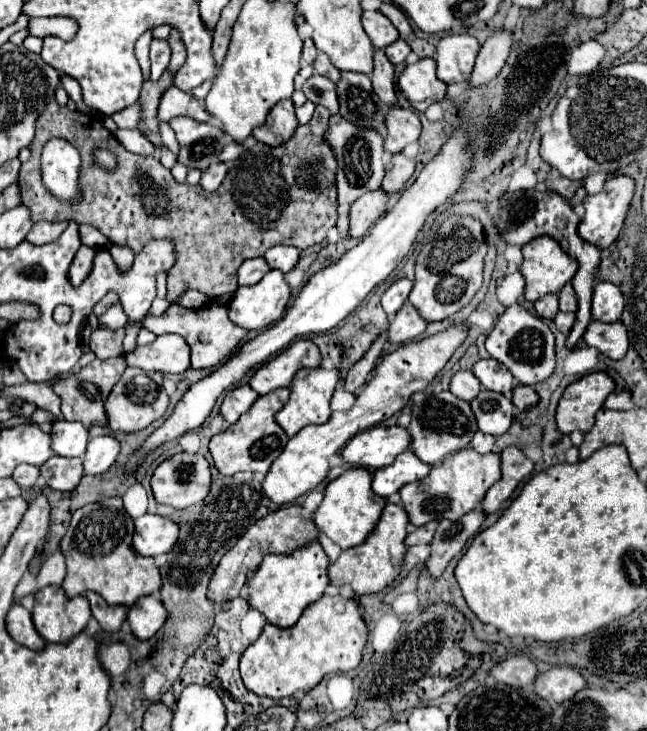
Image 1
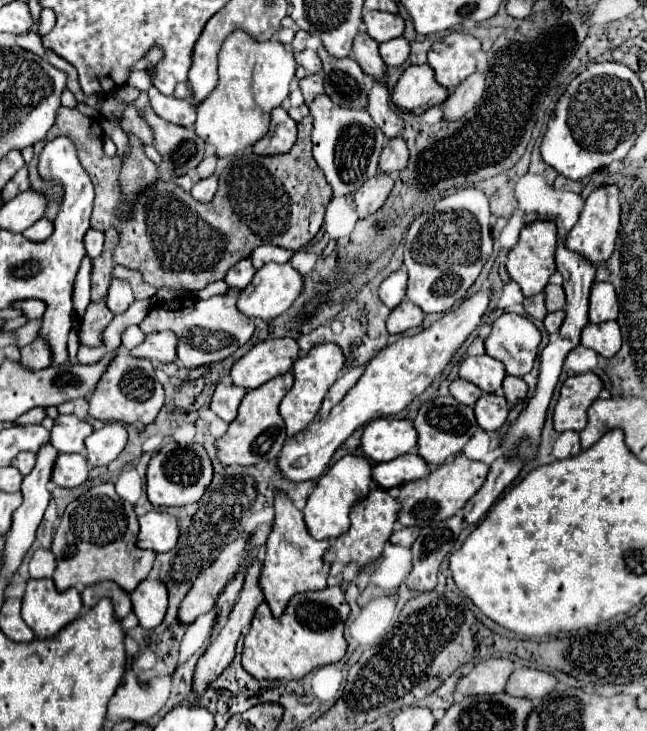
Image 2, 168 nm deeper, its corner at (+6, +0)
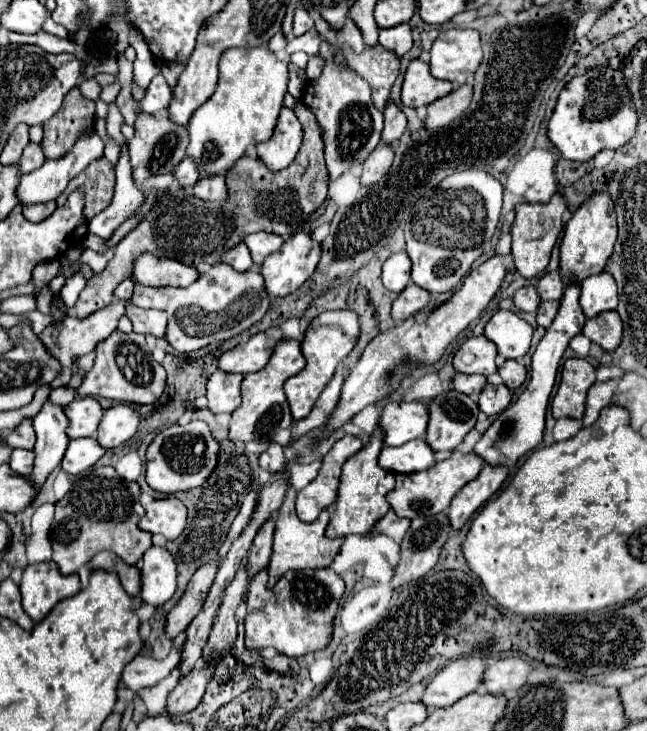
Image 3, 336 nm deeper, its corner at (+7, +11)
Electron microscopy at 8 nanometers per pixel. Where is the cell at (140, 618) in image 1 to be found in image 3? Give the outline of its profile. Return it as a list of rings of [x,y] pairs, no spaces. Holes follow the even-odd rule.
[[[150,546],[142,556],[142,592],[146,604],[162,606],[176,592],[176,560],[162,546]]]

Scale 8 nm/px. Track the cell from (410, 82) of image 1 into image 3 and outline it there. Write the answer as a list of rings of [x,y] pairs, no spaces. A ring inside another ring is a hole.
[[[416,58],[410,62],[406,76],[404,76],[402,102],[404,102],[404,106],[410,106],[410,108],[428,106],[430,102],[450,94],[452,88],[454,88],[452,82],[436,80],[430,74],[430,66],[426,62],[422,62],[420,58]]]

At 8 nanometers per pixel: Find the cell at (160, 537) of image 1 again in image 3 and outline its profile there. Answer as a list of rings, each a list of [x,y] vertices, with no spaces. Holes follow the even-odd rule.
[[[176,496],[154,500],[146,506],[140,528],[150,534],[162,534],[166,540],[176,540],[186,526],[186,506]]]

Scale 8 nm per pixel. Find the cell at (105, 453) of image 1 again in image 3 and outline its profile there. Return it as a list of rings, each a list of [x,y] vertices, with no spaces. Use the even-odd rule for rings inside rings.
[[[116,404],[104,412],[96,440],[104,448],[116,448],[136,434],[138,424],[140,414],[130,404]]]

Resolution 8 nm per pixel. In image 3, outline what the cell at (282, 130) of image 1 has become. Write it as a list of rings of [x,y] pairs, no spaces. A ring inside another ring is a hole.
[[[282,108],[274,136],[258,144],[258,158],[268,166],[272,172],[280,172],[292,164],[302,144],[302,126],[296,114],[290,108]]]

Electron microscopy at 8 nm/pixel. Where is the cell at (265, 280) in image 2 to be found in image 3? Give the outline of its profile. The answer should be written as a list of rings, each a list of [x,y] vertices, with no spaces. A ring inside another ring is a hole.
[[[310,230],[296,232],[278,252],[268,256],[260,268],[268,292],[272,296],[288,296],[296,292],[312,276],[320,254],[322,246],[310,236]]]

